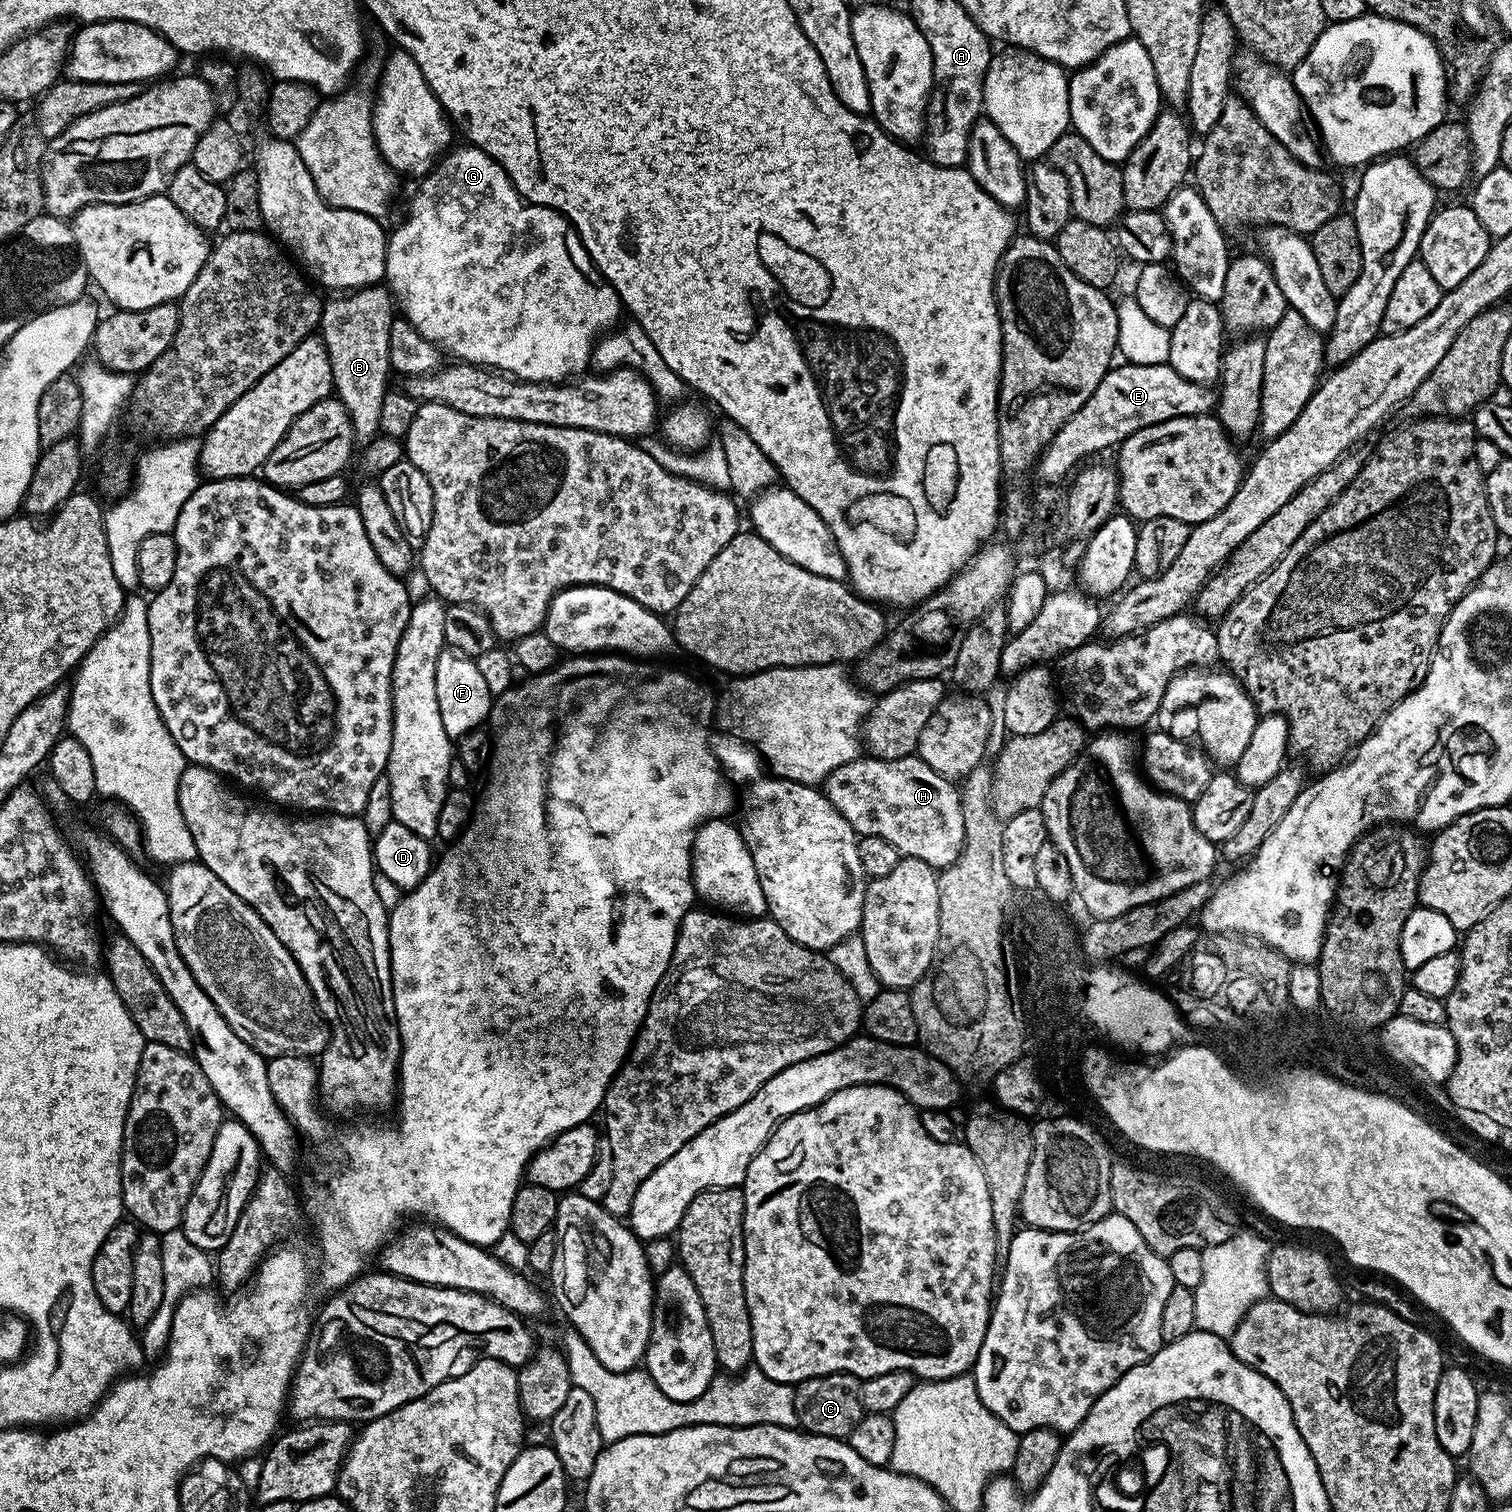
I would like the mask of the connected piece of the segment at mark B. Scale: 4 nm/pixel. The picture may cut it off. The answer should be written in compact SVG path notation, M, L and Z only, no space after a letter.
M371 286L345 291L332 296L333 300L325 299L320 309L318 335L324 342L324 349L330 358L332 386L335 399L342 402L346 414L352 423L352 434L357 441L367 442L377 436L380 429L382 398L389 391L390 377L390 326L394 319L394 297L387 287Z

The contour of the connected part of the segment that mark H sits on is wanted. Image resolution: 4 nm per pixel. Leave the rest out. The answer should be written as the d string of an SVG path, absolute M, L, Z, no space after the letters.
M913 754L897 760L857 758L831 773L826 781L826 795L830 803L850 822L857 836L886 838L898 846L901 857L913 856L937 870L951 866L964 853L964 818L960 788L951 779L936 773Z

